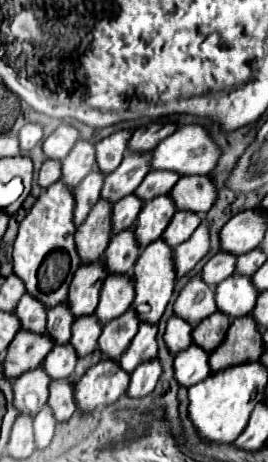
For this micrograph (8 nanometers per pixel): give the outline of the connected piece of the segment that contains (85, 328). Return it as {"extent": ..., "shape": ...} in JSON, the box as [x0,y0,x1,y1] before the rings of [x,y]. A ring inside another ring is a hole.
{"extent":[70,314,102,356],"shape":[[[94,314],[76,318],[70,342],[76,348],[78,356],[86,356],[86,354],[90,354],[96,348],[100,332],[102,332],[102,326],[98,324],[98,318]]]}

